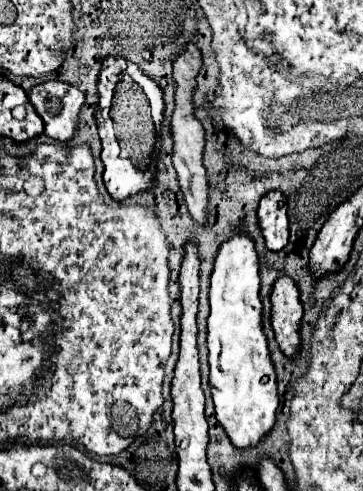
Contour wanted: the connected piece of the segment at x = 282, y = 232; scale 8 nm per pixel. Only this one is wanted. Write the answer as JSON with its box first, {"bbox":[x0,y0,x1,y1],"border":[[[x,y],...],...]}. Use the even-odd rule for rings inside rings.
{"bbox":[258,190,288,250],"border":[[[272,190],[262,196],[258,208],[260,230],[270,250],[282,250],[288,244],[288,200],[282,192]]]}

